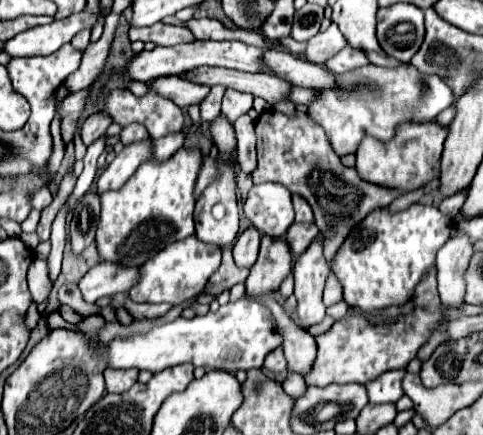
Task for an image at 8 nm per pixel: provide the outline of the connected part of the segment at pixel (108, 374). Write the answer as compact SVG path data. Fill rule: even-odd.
M107 368L105 372L105 388L107 392L125 392L129 390L135 382L137 382L137 370L129 368L129 370L113 370Z

